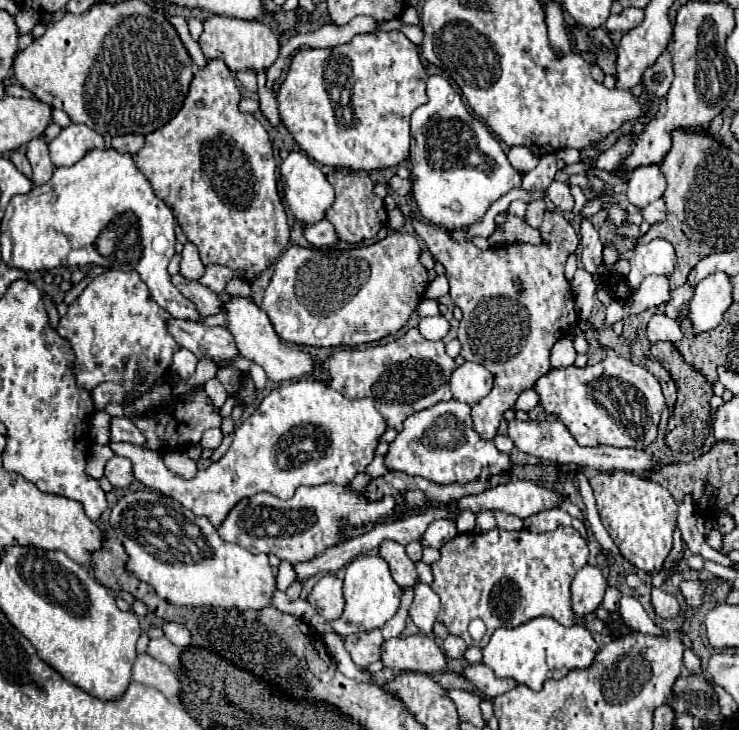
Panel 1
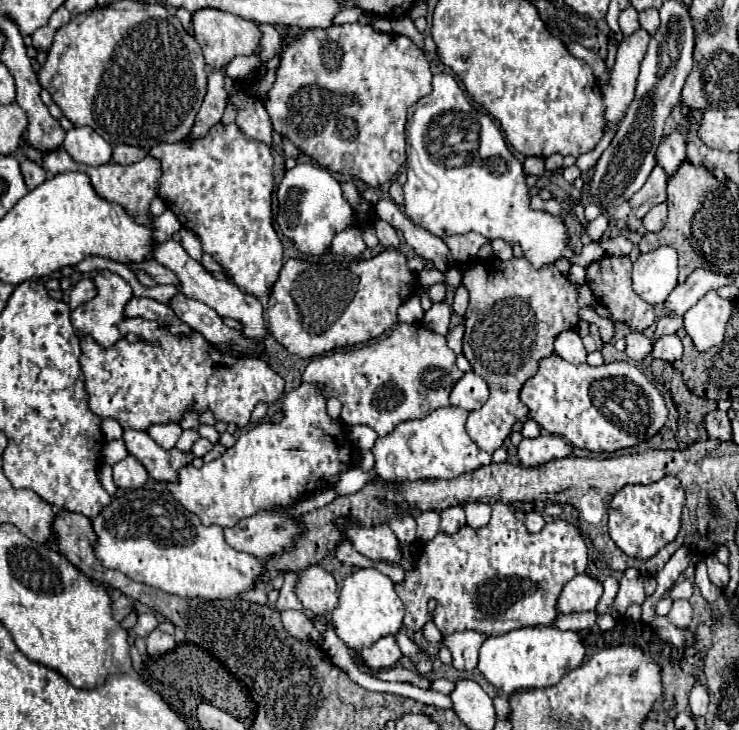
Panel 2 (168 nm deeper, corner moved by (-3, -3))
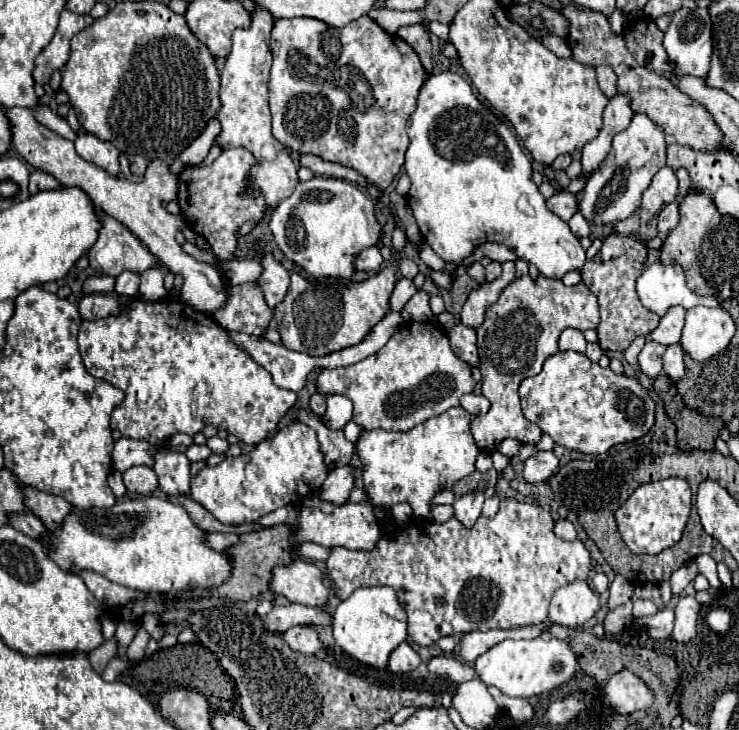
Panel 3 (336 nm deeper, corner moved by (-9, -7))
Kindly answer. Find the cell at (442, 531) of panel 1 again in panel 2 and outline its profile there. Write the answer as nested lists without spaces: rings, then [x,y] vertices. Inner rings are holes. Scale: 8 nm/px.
[[[452,505],[448,509],[442,511],[442,525],[440,531],[452,535],[456,533],[460,527],[466,525],[466,515],[464,515],[464,507],[462,505]]]

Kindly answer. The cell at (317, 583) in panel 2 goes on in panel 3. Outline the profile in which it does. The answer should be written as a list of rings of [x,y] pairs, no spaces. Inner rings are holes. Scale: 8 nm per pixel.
[[[296,559],[288,567],[274,569],[270,589],[276,595],[284,595],[288,601],[322,607],[328,603],[328,597],[332,593],[332,581],[314,563]]]

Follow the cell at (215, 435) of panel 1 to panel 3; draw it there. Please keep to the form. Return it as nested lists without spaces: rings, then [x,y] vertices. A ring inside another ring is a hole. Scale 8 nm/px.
[[[190,445],[186,451],[186,457],[190,461],[206,461],[210,455],[212,455],[212,451],[208,445]]]

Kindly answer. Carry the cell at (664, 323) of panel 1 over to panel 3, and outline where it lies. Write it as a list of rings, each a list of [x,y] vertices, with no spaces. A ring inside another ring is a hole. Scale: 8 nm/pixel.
[[[668,345],[662,359],[664,359],[664,373],[672,381],[684,377],[684,349],[680,345]]]

